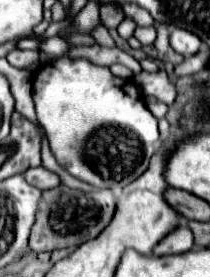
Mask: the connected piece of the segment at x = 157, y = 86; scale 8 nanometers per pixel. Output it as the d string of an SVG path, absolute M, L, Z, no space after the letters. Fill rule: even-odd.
M160 70L156 74L148 74L148 72L140 72L134 76L134 84L138 86L138 90L142 92L142 96L154 96L158 98L160 102L172 106L174 98L176 98L176 88L170 80L170 76Z

